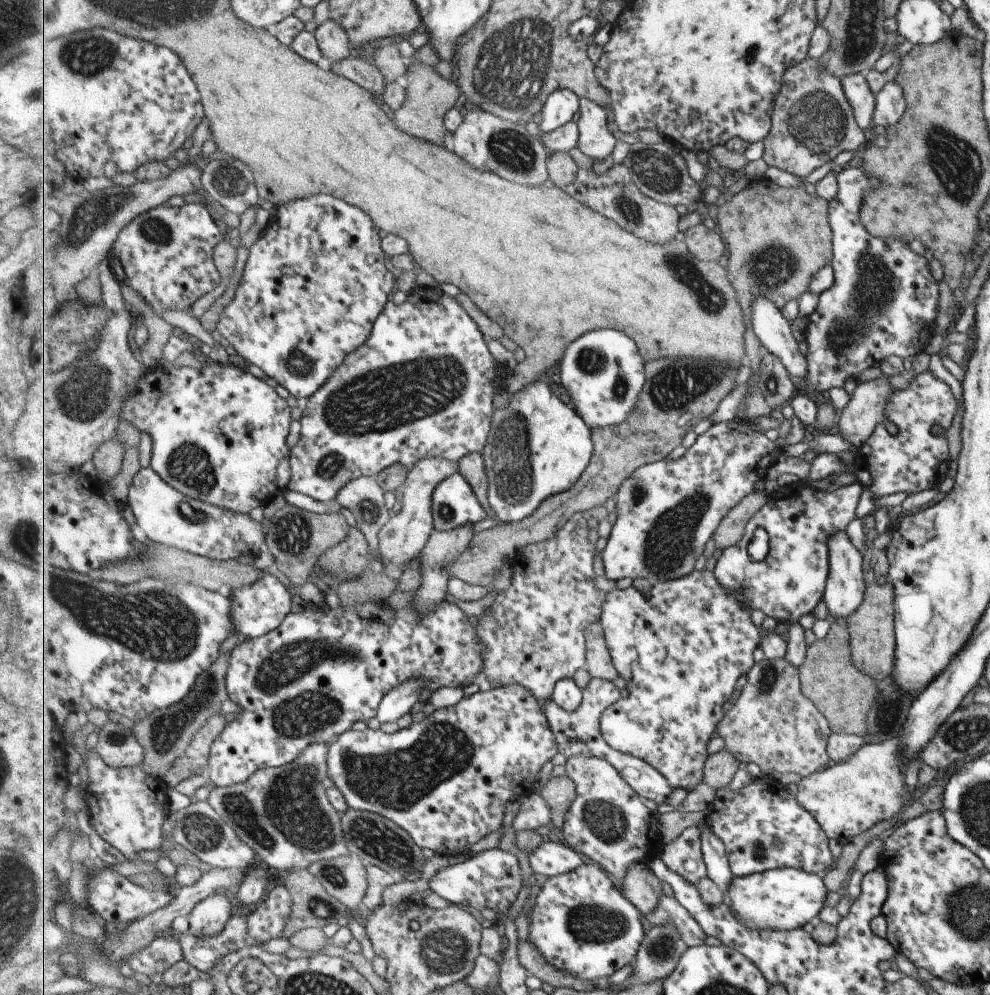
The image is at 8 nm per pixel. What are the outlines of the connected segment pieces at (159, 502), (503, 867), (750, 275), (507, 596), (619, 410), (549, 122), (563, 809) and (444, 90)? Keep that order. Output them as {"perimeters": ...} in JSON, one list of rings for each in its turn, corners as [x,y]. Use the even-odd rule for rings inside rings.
{"perimeters":[[[[151,465],[139,469],[128,492],[128,503],[147,541],[173,546],[211,560],[229,560],[239,551],[254,556],[266,547],[262,522],[253,520],[249,514],[187,496],[155,472]]],[[[499,848],[481,851],[464,863],[448,866],[435,874],[428,882],[429,887],[451,903],[471,906],[478,911],[491,908],[498,916],[508,912],[523,888],[523,876],[517,856]]],[[[759,178],[751,181],[728,201],[721,201],[718,207],[717,228],[722,233],[728,244],[729,257],[727,260],[727,274],[729,280],[737,292],[737,298],[741,300],[741,308],[745,312],[747,320],[747,332],[745,332],[745,346],[747,346],[747,365],[750,375],[745,382],[747,391],[743,396],[743,402],[737,407],[735,418],[747,419],[743,410],[744,402],[750,394],[759,389],[759,374],[763,358],[762,347],[755,337],[751,326],[751,308],[755,298],[765,296],[769,298],[779,310],[790,300],[798,300],[807,290],[807,284],[812,280],[820,268],[830,264],[832,257],[831,229],[827,222],[828,201],[817,196],[809,196],[803,186],[788,185],[786,188],[779,187],[769,179]]],[[[583,514],[573,518],[547,542],[532,544],[523,548],[513,561],[513,574],[509,587],[500,592],[491,610],[482,612],[475,625],[487,650],[483,652],[483,676],[492,687],[501,684],[526,686],[541,704],[549,702],[556,690],[556,684],[565,678],[574,678],[576,672],[585,668],[588,662],[587,632],[593,624],[600,622],[601,610],[608,593],[595,586],[595,545],[589,542],[589,524]]],[[[613,328],[595,330],[575,340],[567,348],[559,370],[561,386],[571,396],[575,412],[589,428],[611,428],[629,420],[647,382],[645,360],[641,358],[637,344],[625,332]]],[[[567,88],[553,92],[548,102],[545,103],[544,111],[540,114],[541,132],[553,132],[564,124],[569,124],[575,118],[577,111],[580,111],[580,98],[579,93]]],[[[566,774],[553,777],[541,788],[540,793],[551,806],[552,827],[559,834],[564,827],[566,814],[577,798],[575,782]]],[[[423,62],[411,65],[405,77],[408,82],[405,106],[401,110],[391,113],[394,124],[397,128],[409,132],[411,136],[417,136],[417,138],[433,142],[433,144],[443,145],[448,130],[445,116],[457,104],[462,90],[459,90],[453,82],[441,78],[434,66],[423,64]]]]}

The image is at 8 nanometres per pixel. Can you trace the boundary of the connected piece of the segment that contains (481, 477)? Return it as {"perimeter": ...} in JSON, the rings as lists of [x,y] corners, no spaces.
{"perimeter":[[[472,452],[464,456],[458,463],[458,472],[472,485],[474,492],[477,494],[477,498],[484,505],[485,512],[489,514],[489,518],[496,520],[497,514],[493,512],[493,508],[489,506],[489,500],[487,500],[487,474],[485,464],[483,464],[483,456],[481,453]]]}

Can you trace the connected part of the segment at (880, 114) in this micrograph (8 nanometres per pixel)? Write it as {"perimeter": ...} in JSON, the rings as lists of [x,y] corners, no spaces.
{"perimeter":[[[895,80],[886,81],[883,88],[874,96],[872,126],[891,126],[905,112],[905,98]]]}

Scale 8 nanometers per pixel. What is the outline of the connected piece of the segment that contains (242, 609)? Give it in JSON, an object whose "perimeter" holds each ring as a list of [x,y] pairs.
{"perimeter":[[[269,573],[259,577],[255,584],[241,587],[230,595],[233,602],[233,628],[237,634],[244,636],[242,640],[255,639],[273,632],[279,628],[291,614],[292,594],[283,582]]]}

